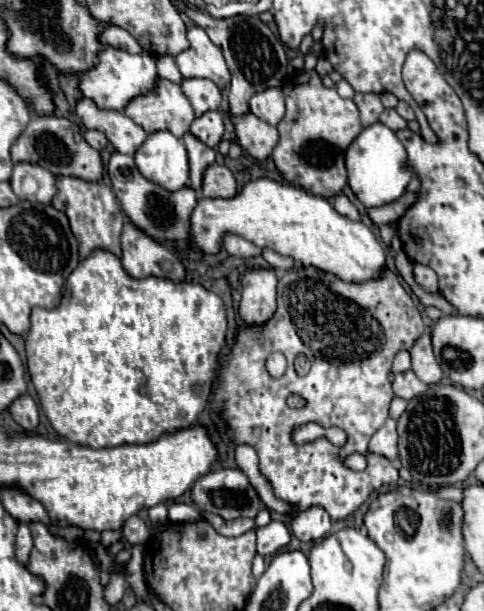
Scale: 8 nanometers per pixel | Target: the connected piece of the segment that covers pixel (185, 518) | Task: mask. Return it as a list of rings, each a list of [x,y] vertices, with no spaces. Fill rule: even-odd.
[[[174,503],[168,509],[168,519],[174,523],[192,523],[192,521],[202,521],[202,513],[198,507],[194,505],[186,505],[186,503]]]

